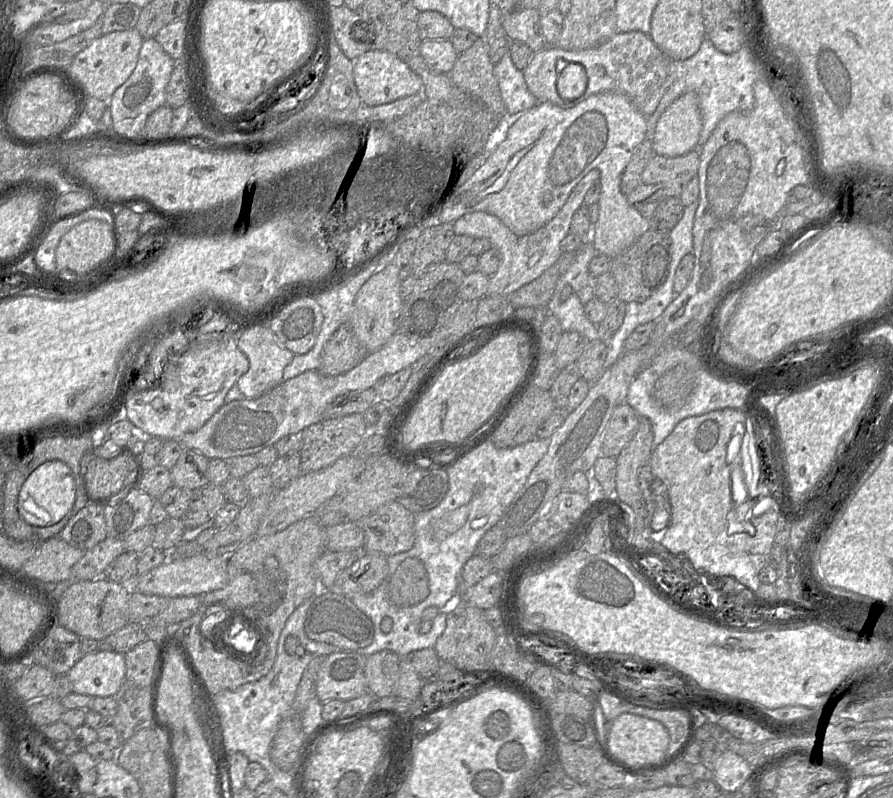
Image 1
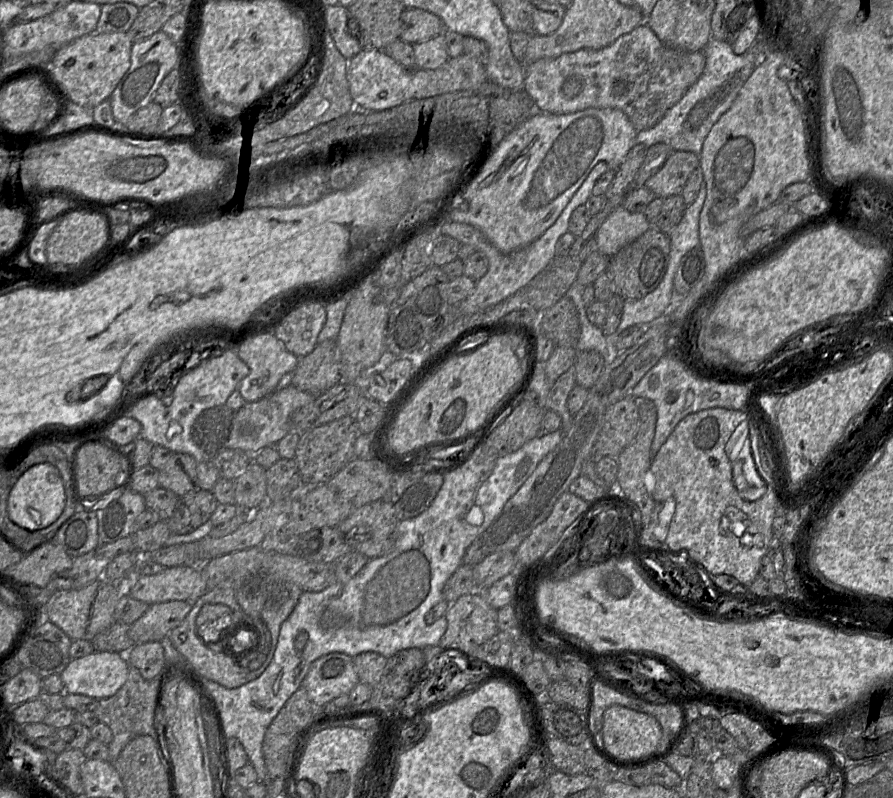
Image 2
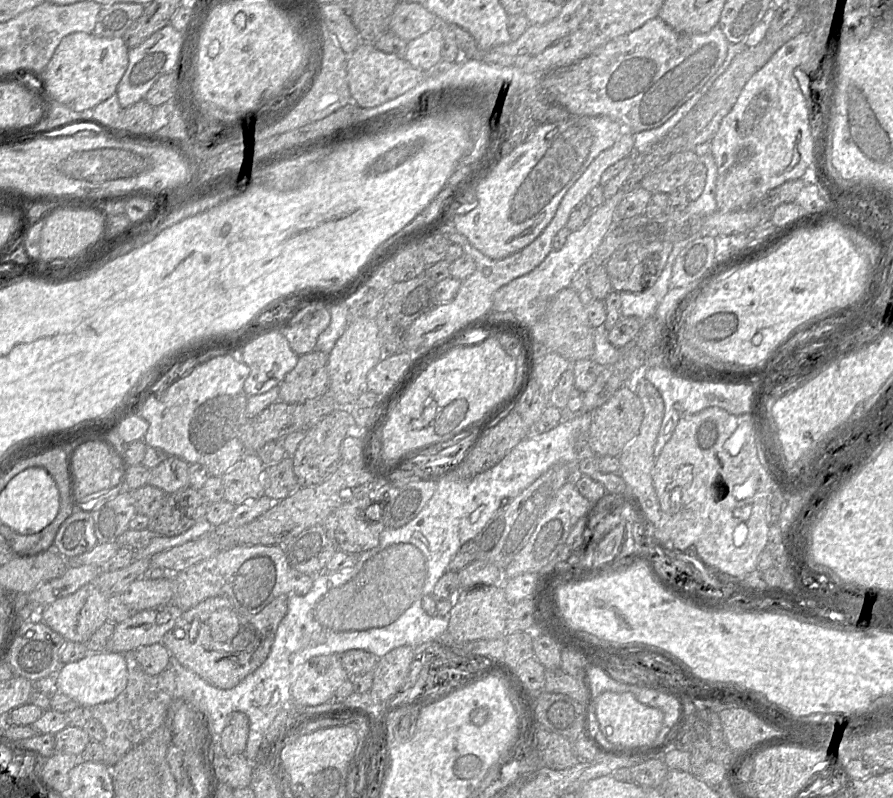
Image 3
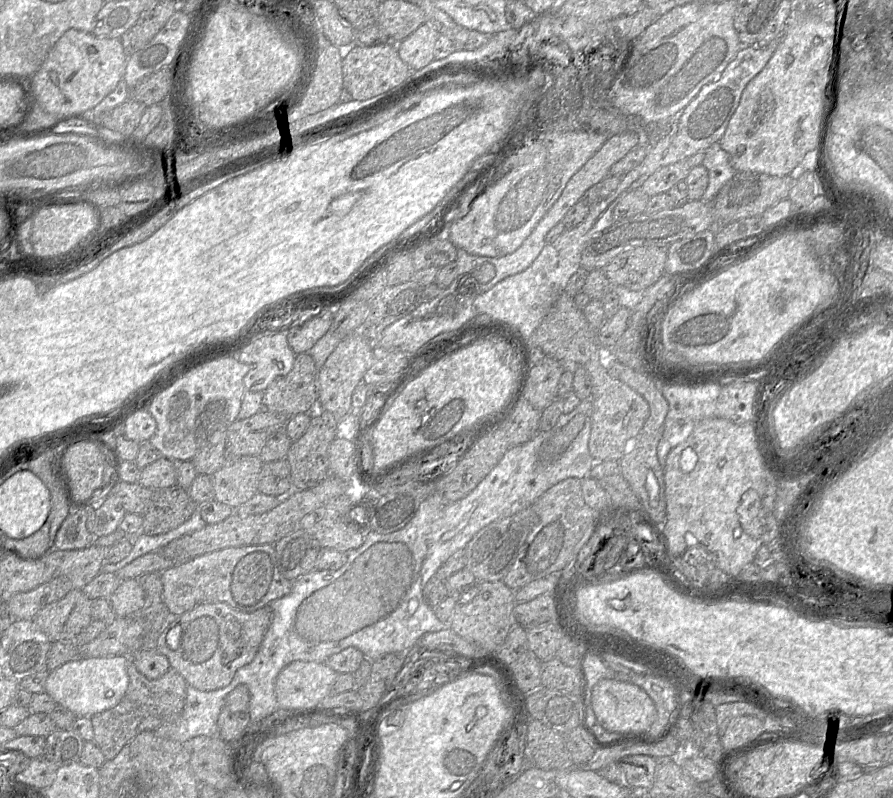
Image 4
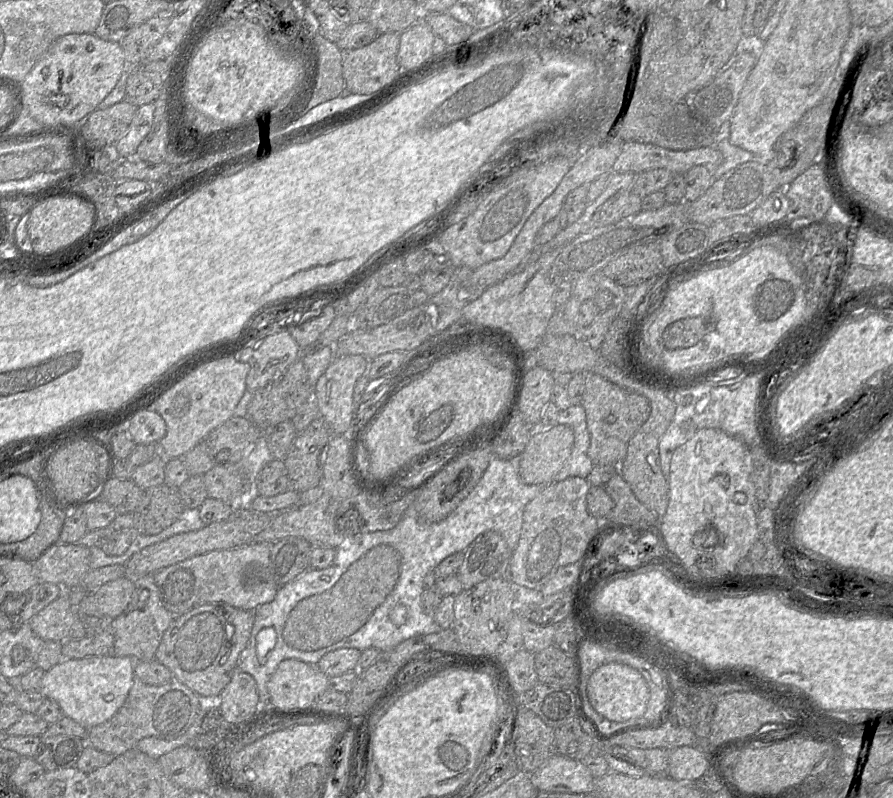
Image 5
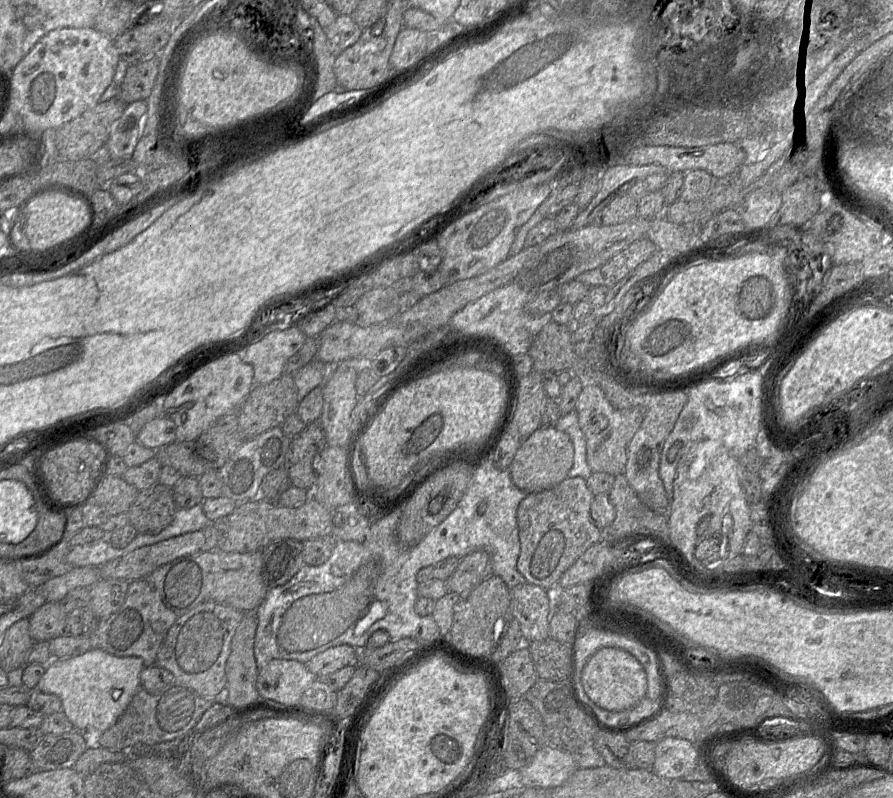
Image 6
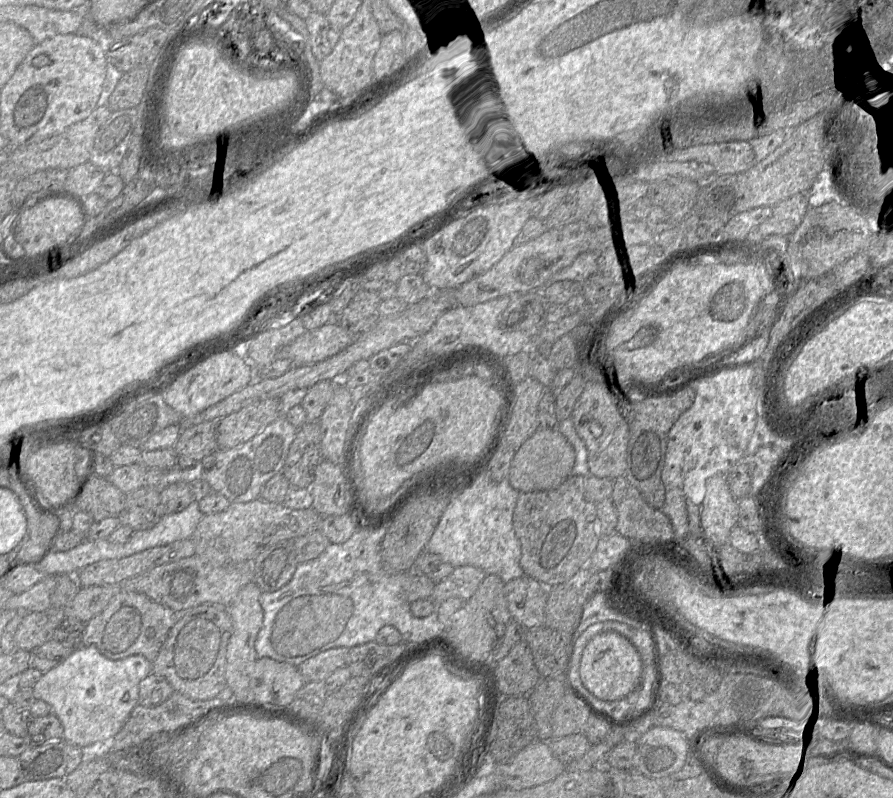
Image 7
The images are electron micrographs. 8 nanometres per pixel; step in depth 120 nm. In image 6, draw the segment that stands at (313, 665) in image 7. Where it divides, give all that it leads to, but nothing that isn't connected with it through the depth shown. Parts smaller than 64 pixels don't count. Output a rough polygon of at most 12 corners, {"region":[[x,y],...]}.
{"region":[[330,647],[306,665],[316,678],[326,678],[357,664],[358,649]]}

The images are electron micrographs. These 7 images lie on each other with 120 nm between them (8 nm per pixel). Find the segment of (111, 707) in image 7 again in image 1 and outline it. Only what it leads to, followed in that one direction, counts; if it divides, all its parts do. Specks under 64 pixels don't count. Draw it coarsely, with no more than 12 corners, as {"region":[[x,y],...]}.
{"region":[[98,650],[67,673],[72,692],[113,697],[125,654]]}

